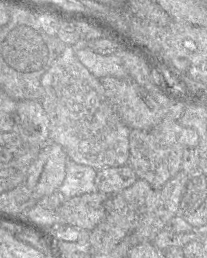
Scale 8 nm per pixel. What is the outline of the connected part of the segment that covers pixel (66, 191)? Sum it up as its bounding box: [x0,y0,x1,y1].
[58,157,98,199]

